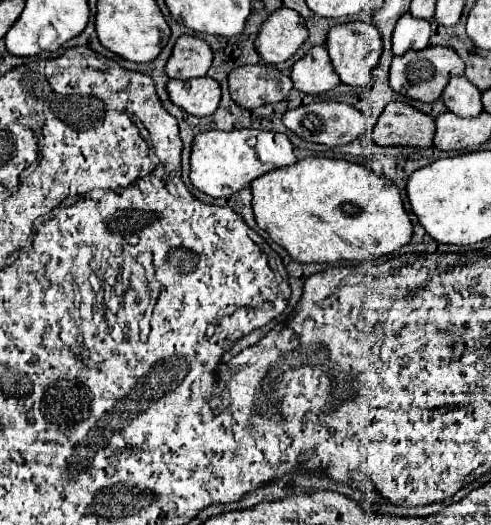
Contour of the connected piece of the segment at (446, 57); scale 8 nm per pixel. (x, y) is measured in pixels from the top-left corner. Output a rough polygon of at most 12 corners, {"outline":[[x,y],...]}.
{"outline":[[431,45],[431,101],[463,61],[451,47]]}

